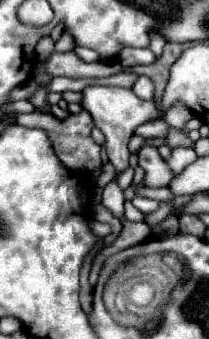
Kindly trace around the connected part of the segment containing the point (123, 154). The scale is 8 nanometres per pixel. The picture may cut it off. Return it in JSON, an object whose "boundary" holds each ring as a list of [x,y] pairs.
{"boundary":[[[95,85],[95,87],[87,87],[83,91],[83,101],[81,107],[85,111],[89,111],[93,125],[99,127],[105,135],[105,149],[109,155],[109,161],[117,167],[117,173],[125,171],[129,167],[129,149],[127,143],[133,137],[133,131],[151,119],[159,117],[159,111],[155,107],[153,101],[143,101],[139,99],[131,89],[123,89],[123,87],[105,87],[105,85]]]}

